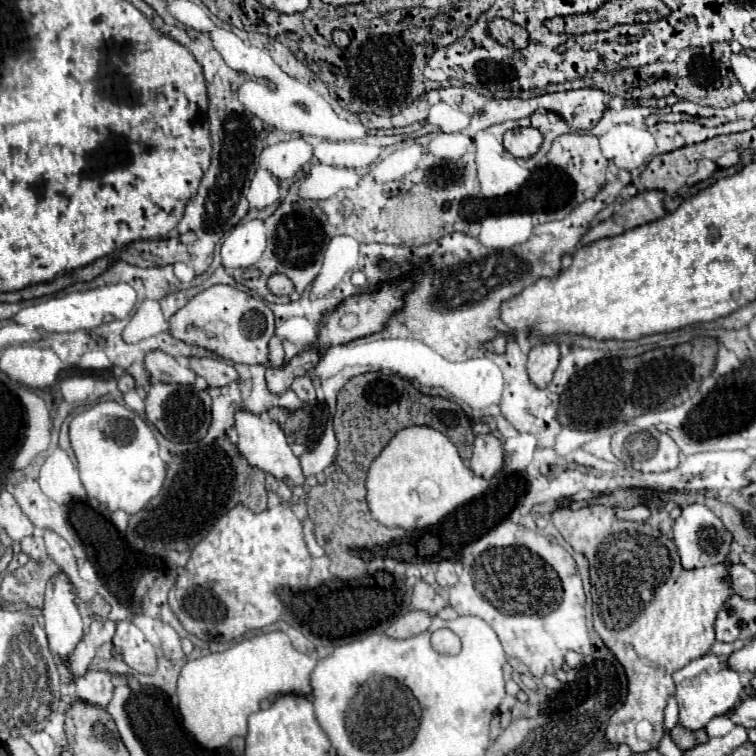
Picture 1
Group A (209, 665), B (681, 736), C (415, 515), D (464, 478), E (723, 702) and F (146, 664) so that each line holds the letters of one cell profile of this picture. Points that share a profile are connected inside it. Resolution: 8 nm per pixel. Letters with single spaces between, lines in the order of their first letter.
A
B
C D
E
F

